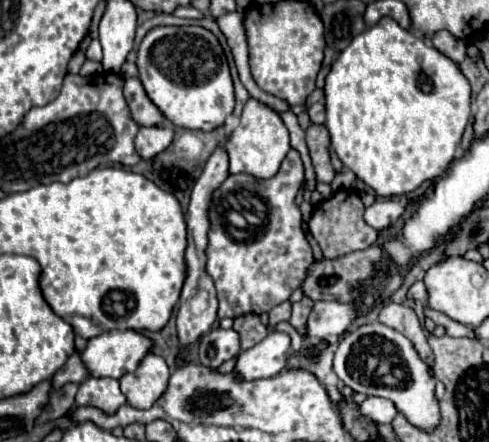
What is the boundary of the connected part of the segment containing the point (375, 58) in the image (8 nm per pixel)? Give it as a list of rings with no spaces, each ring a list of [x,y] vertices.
[[[384,16],[378,24],[366,28],[364,32],[360,32],[340,52],[340,56],[334,60],[334,64],[332,64],[332,68],[330,68],[330,72],[328,72],[328,76],[325,79],[324,103],[326,112],[325,126],[328,128],[328,132],[330,132],[330,146],[332,146],[332,150],[338,154],[342,164],[356,174],[356,178],[360,178],[366,186],[370,186],[376,192],[376,196],[390,198],[390,196],[400,196],[400,194],[412,192],[422,182],[438,178],[438,176],[442,176],[446,172],[446,168],[452,162],[454,152],[456,152],[456,148],[460,144],[464,128],[466,128],[466,124],[468,124],[468,120],[471,117],[471,86],[468,84],[468,80],[464,78],[464,74],[460,72],[460,68],[452,60],[444,58],[444,54],[440,54],[436,48],[428,46],[422,38],[416,38],[410,30],[398,26],[396,20]]]

